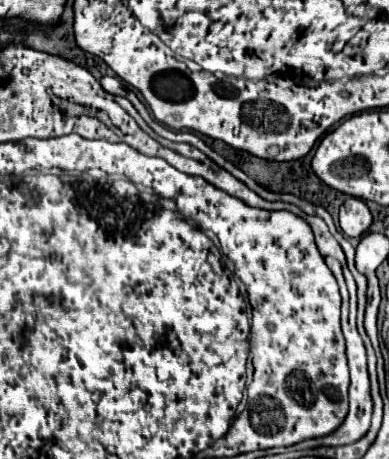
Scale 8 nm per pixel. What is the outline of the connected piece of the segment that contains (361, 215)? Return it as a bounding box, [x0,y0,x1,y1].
[340,198,372,238]

